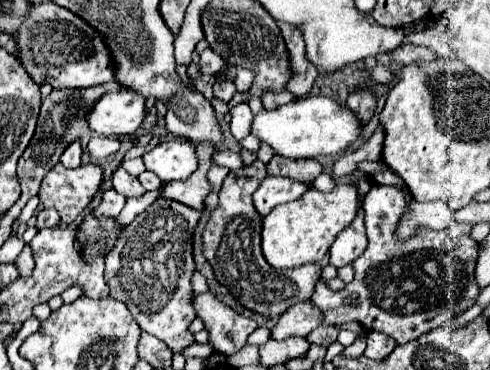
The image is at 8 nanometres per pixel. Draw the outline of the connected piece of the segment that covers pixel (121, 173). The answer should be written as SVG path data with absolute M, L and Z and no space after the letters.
M118 168L112 176L112 184L114 184L114 190L120 192L122 196L126 198L132 198L132 196L142 196L146 190L142 188L142 184L138 182L136 176L130 176L124 168Z

